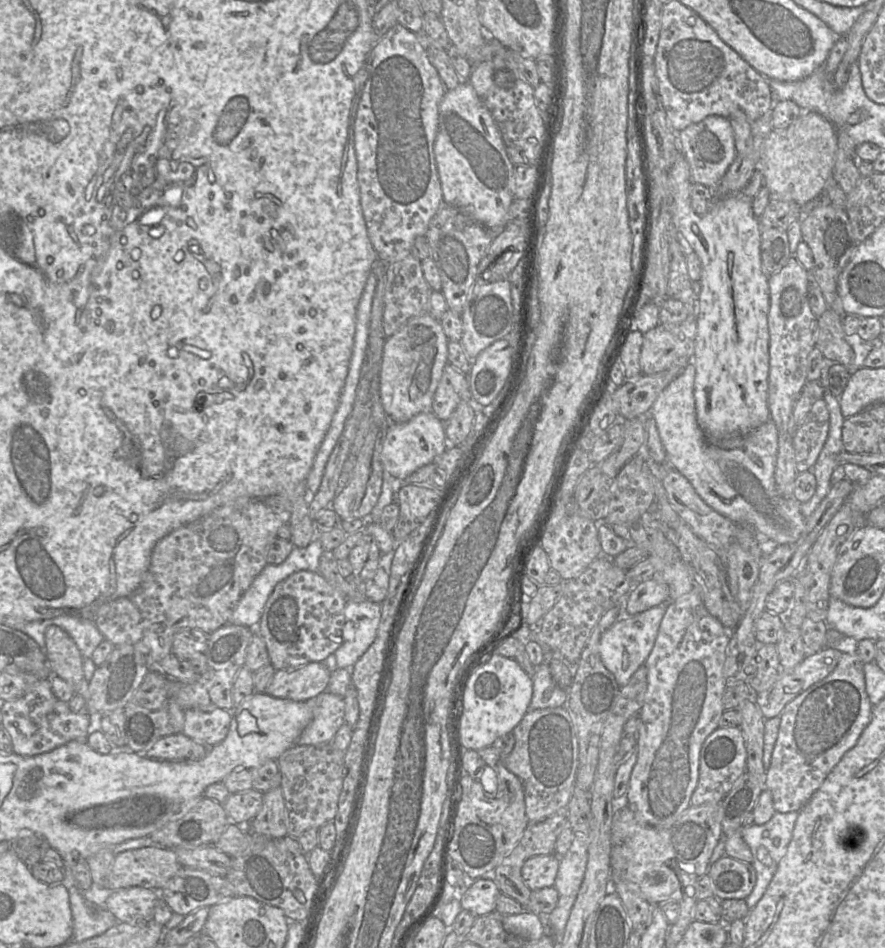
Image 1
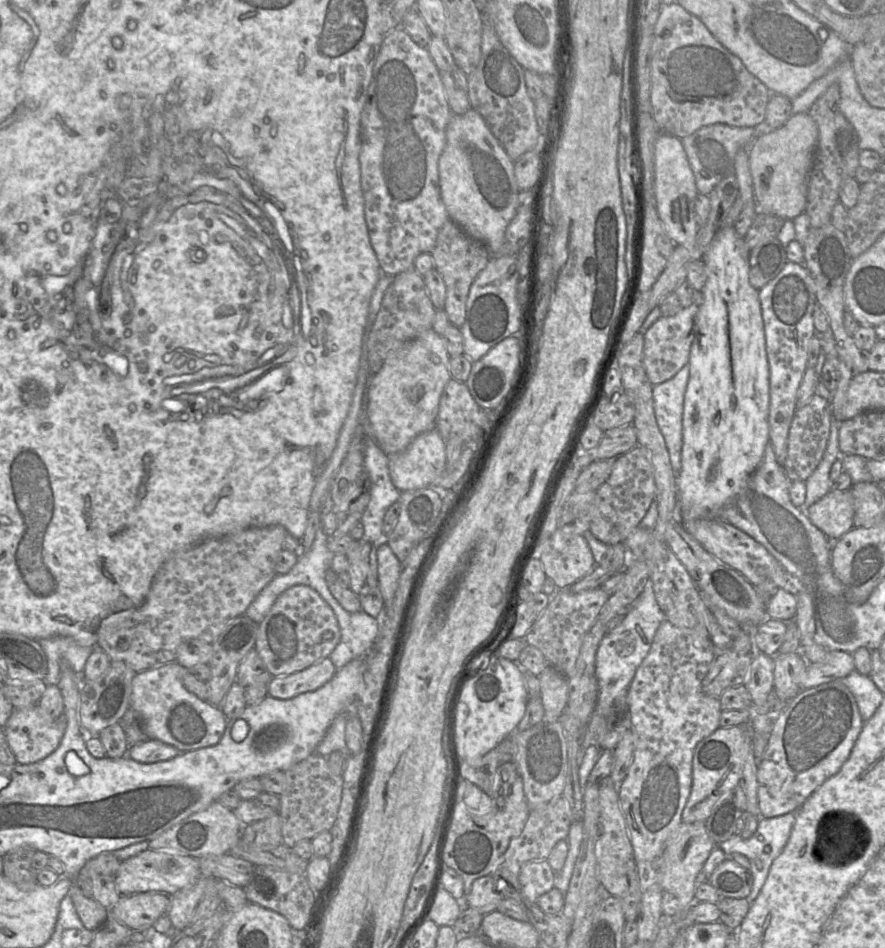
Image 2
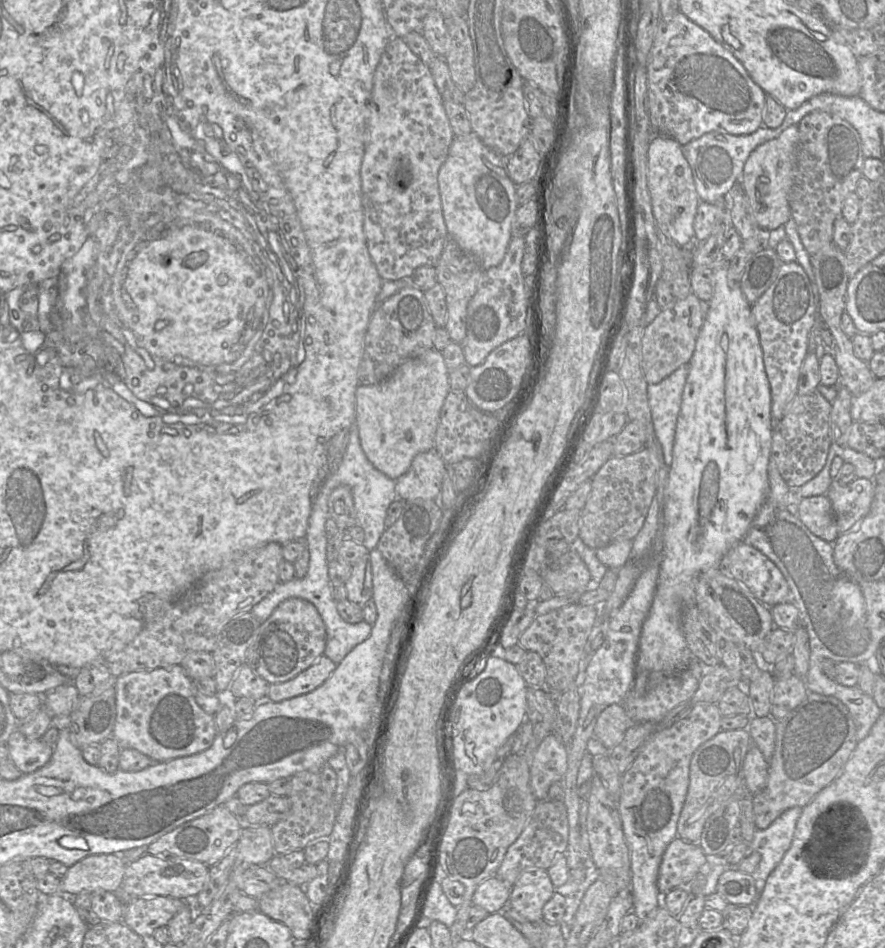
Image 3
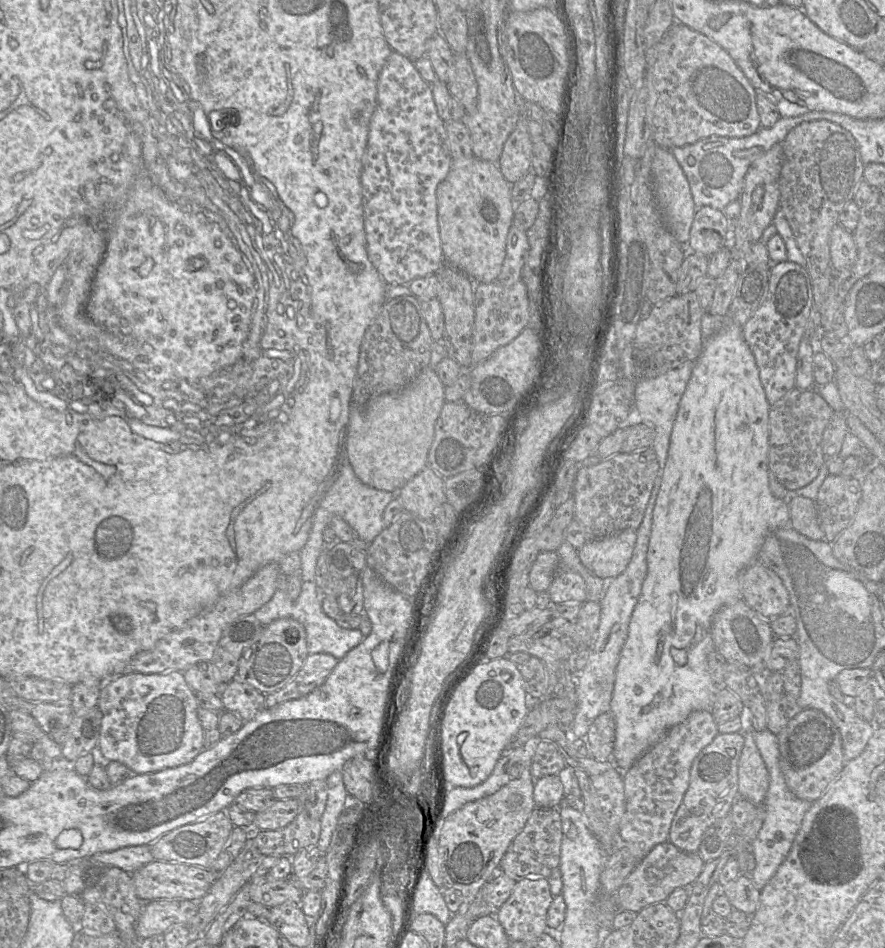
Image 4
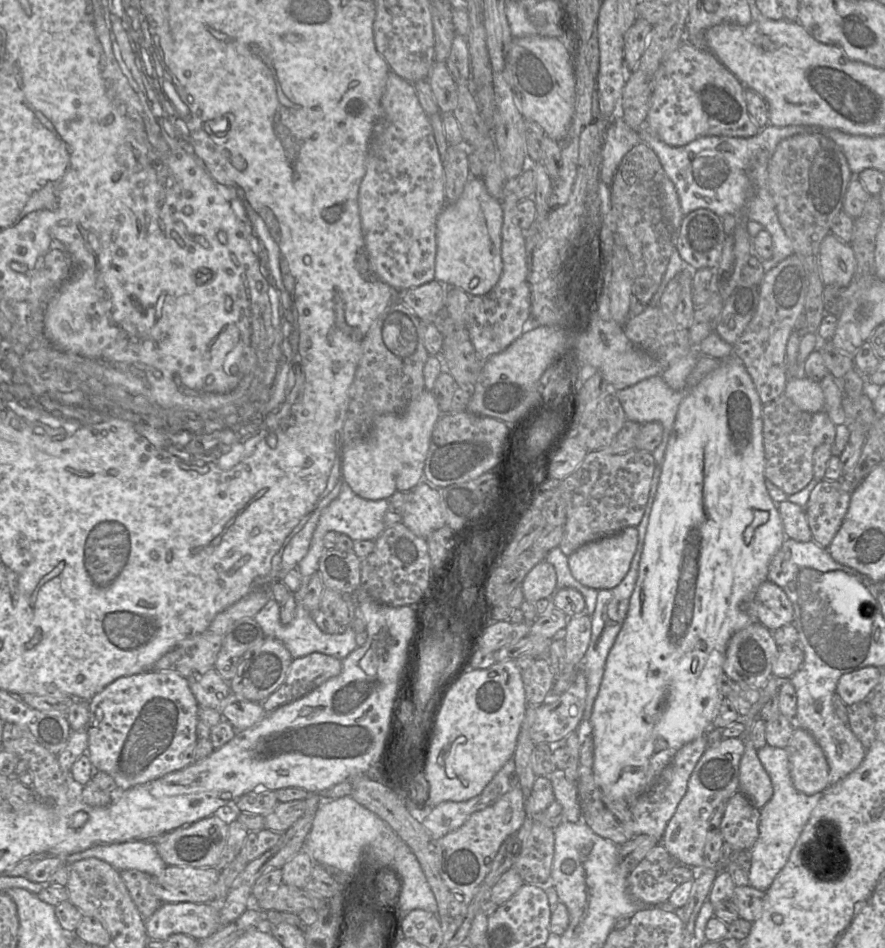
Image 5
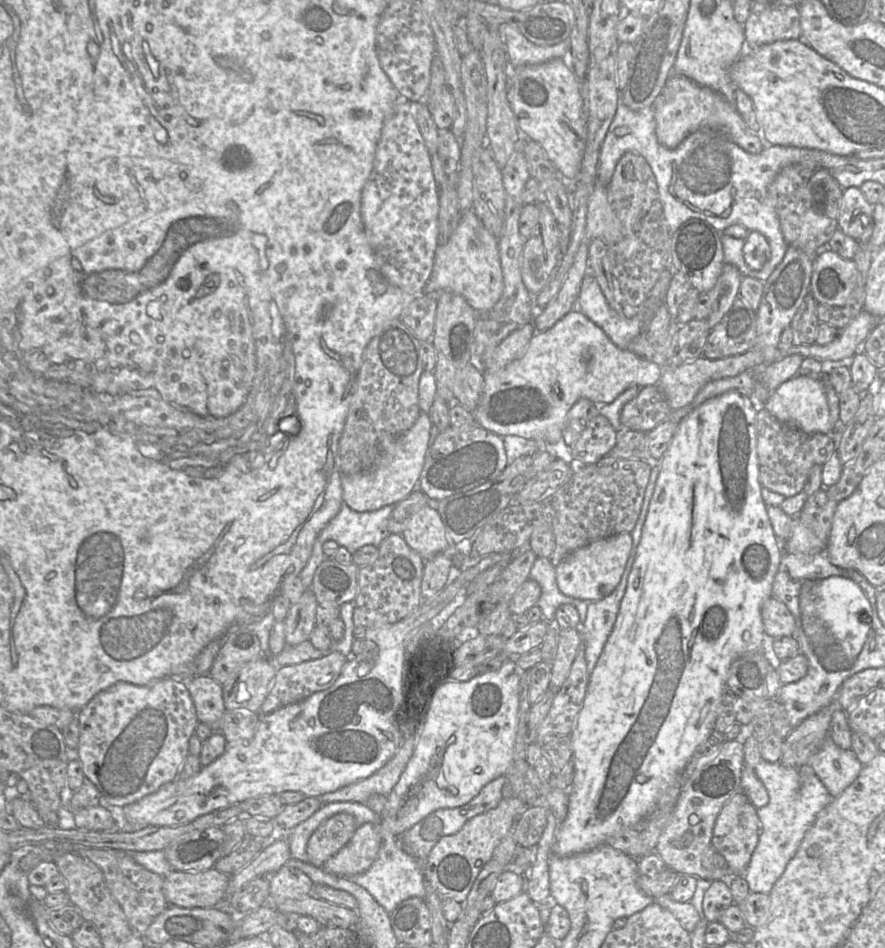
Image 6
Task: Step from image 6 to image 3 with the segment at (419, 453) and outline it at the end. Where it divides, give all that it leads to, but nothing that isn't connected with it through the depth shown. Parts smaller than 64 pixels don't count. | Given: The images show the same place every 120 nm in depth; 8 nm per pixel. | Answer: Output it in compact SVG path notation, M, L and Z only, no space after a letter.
M434 348L404 361L378 384L358 385L355 422L362 450L377 470L396 480L409 470L416 455L434 449L441 409L449 392L449 371L442 353Z

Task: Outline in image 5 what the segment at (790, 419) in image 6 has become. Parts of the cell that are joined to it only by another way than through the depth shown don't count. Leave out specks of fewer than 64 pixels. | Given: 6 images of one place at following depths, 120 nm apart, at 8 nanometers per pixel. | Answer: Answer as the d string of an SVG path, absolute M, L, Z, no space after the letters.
M803 373L788 379L783 394L802 411L816 413L825 410L820 381L807 378Z

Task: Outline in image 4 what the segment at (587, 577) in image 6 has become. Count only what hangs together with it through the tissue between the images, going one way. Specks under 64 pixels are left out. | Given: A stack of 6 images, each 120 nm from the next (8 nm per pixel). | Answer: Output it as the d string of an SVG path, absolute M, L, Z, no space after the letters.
M625 529L585 544L578 550L578 556L592 574L611 581L626 569L636 539L636 530Z

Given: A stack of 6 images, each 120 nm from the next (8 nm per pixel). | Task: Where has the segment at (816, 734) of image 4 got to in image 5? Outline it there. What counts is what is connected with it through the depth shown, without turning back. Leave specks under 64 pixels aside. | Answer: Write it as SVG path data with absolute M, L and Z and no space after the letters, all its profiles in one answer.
M795 727L785 748L788 751L791 778L794 787L806 795L823 793L829 786L829 766L825 754L813 736L806 730Z

